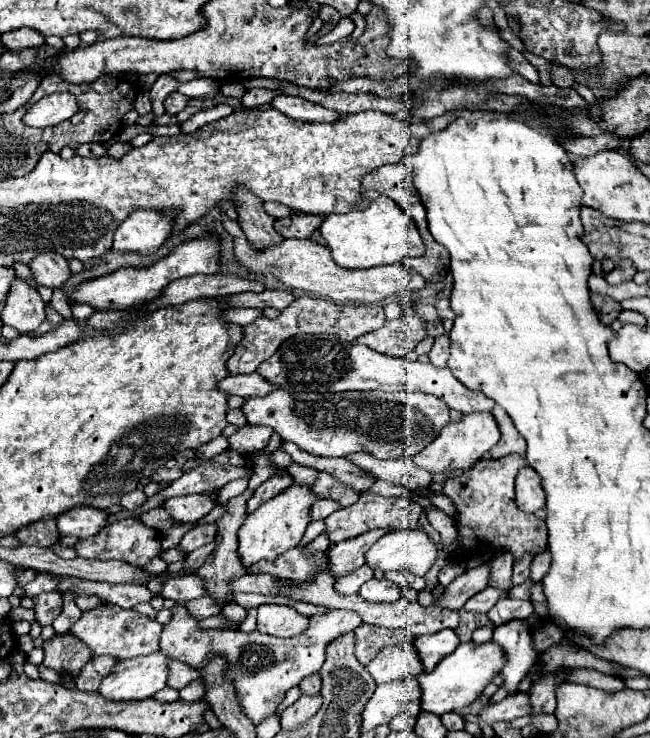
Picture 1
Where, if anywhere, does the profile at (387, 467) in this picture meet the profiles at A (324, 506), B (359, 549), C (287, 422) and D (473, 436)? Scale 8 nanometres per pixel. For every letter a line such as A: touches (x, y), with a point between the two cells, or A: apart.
A: apart
B: apart
C: touches (376, 456)
D: touches (421, 467)

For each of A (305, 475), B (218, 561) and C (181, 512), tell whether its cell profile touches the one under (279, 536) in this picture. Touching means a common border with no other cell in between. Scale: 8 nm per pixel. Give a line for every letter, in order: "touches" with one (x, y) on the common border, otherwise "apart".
A: touches (301, 485)
B: touches (237, 545)
C: apart

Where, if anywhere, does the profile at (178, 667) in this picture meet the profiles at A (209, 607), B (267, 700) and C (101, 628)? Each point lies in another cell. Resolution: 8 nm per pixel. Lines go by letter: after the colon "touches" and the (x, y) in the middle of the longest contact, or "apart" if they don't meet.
A: apart
B: touches (186, 664)
C: apart

